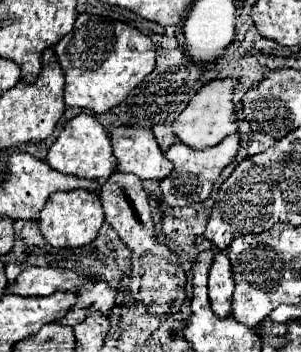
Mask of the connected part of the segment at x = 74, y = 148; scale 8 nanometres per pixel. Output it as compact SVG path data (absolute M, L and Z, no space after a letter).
M77 114L65 124L59 138L51 144L47 152L47 164L63 174L89 180L105 180L115 172L115 156L109 144L107 130L91 114Z

